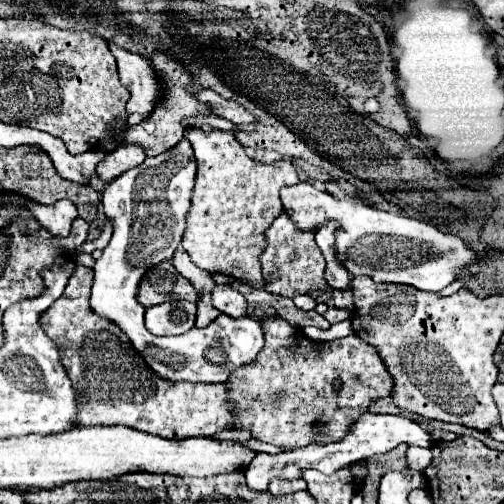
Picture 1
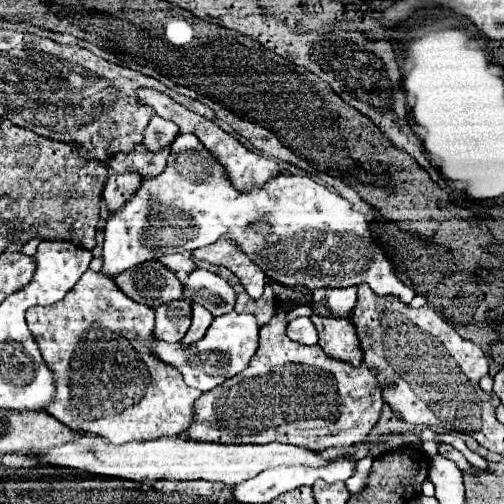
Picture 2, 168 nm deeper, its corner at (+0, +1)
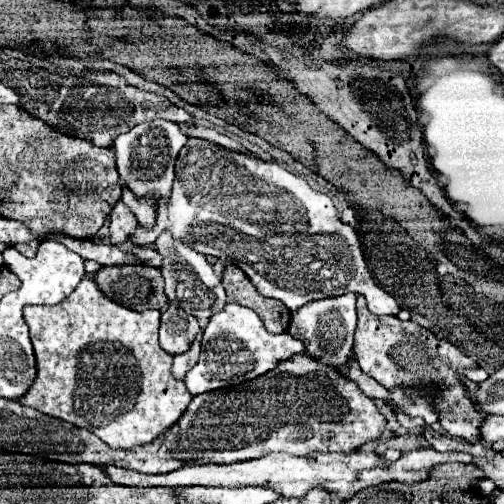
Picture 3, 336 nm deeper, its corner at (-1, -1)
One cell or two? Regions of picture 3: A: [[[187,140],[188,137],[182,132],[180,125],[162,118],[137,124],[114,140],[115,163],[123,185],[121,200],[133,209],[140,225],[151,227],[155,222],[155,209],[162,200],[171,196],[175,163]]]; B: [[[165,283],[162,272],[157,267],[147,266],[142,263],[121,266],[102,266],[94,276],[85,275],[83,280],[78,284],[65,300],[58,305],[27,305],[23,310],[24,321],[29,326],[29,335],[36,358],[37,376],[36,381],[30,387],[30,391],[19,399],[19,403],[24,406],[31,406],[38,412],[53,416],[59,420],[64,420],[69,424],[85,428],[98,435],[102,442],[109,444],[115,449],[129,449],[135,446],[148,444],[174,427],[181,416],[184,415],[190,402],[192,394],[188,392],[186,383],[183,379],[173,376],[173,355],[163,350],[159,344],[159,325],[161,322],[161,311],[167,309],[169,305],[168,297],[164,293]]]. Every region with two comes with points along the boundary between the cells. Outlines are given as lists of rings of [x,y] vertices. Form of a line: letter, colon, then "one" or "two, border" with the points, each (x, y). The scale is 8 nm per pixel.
A: two, border (123, 186), (126, 185), (139, 197), (146, 197), (155, 208)
B: two, border (93, 276), (97, 286), (111, 299), (138, 311), (149, 308), (160, 311)

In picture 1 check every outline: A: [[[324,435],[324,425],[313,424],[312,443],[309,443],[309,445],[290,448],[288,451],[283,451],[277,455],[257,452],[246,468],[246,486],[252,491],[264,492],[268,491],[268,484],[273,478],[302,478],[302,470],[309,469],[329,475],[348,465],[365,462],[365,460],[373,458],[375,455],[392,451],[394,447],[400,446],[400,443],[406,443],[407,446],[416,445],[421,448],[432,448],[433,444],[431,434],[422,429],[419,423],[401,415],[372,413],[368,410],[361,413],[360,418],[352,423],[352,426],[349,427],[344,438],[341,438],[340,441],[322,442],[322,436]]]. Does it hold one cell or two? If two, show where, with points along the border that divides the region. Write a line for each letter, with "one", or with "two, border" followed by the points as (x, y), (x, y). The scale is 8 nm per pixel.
A: one

